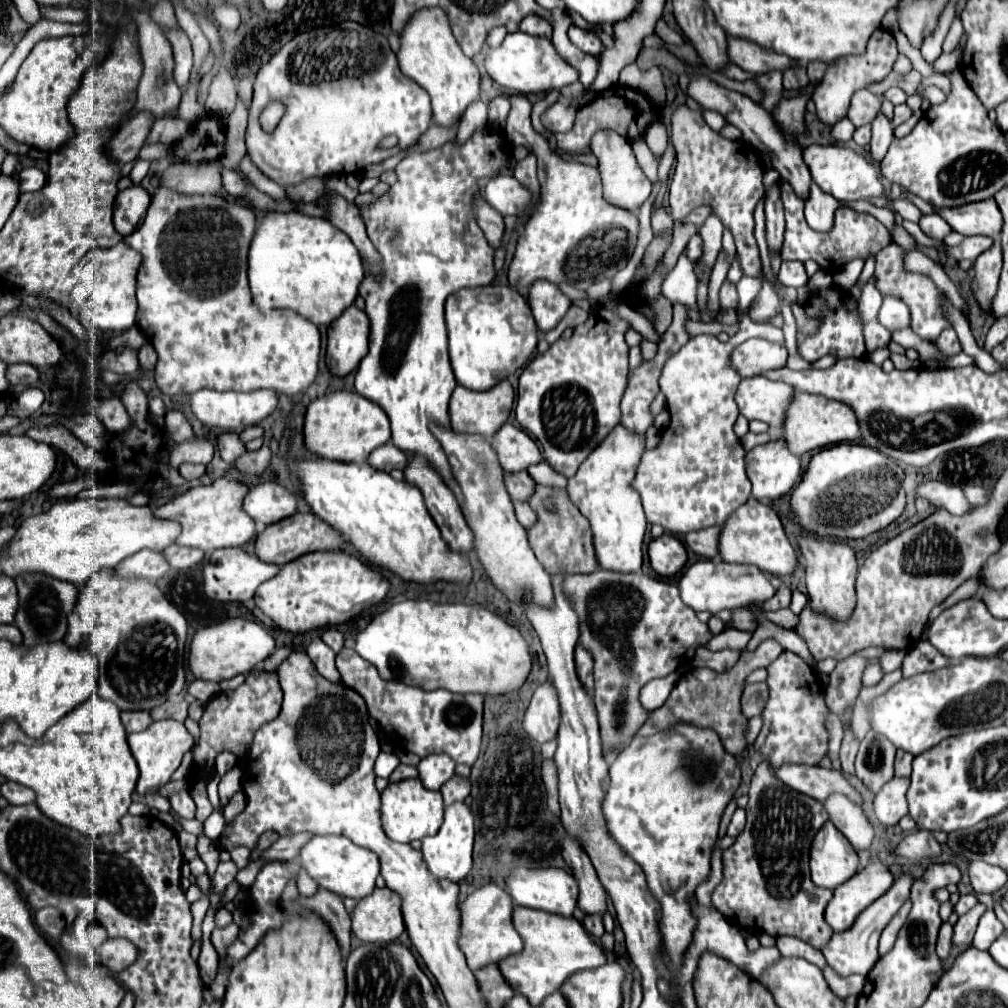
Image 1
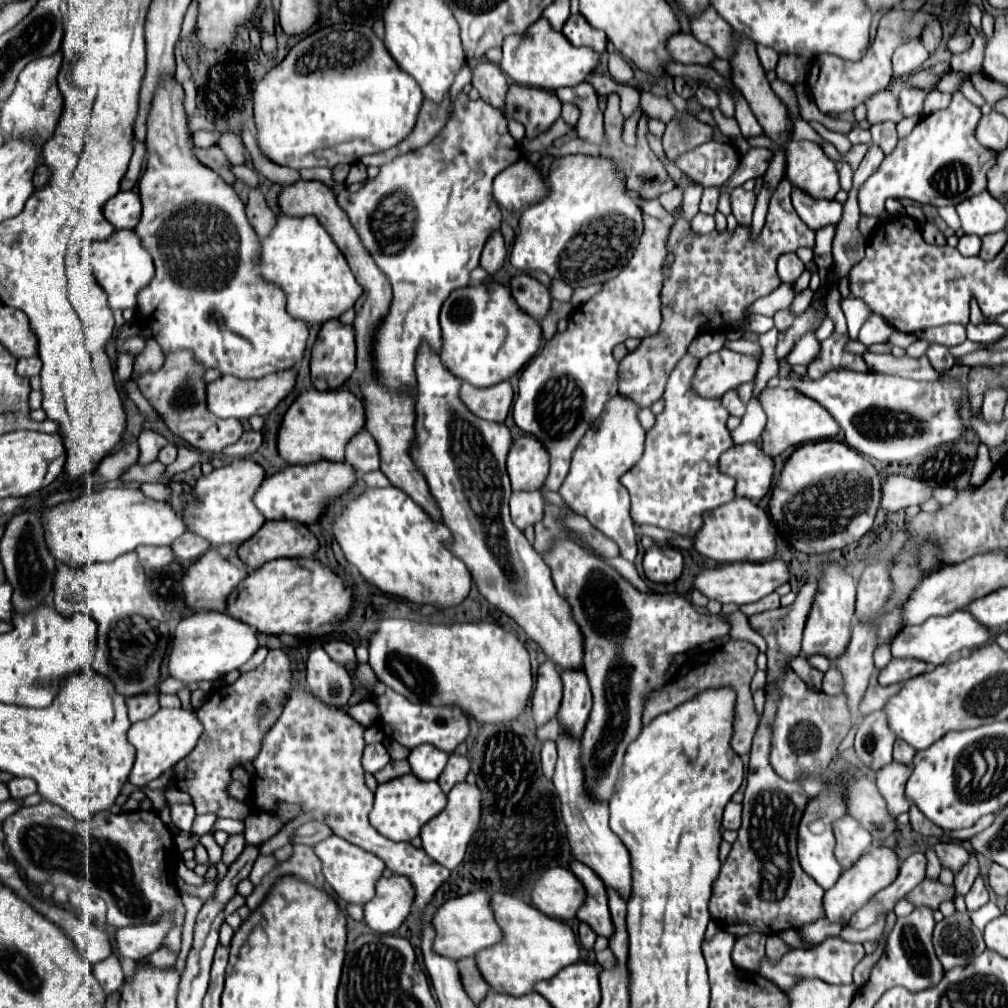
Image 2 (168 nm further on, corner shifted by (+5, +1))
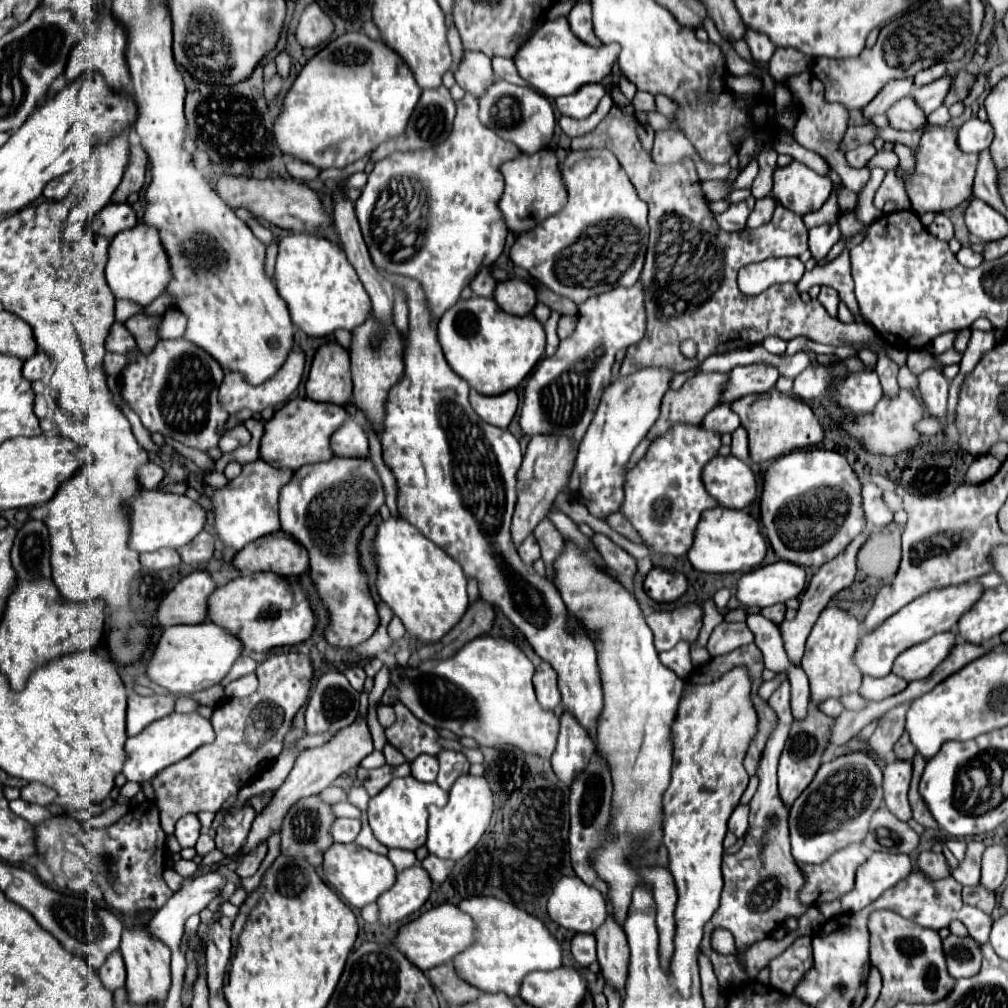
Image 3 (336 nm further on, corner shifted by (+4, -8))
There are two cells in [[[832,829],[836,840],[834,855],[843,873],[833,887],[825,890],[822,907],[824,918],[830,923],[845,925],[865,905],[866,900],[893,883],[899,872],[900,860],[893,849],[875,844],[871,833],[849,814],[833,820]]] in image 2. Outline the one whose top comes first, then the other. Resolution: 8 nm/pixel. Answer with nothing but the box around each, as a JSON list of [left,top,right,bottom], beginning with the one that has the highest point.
[[832,814,875,870],[822,844,900,924]]

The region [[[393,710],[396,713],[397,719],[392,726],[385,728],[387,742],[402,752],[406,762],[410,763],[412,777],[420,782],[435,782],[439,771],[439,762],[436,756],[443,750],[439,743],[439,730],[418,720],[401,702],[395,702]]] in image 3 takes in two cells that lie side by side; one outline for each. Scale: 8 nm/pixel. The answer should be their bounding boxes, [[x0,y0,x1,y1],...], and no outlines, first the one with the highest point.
[[385,702,443,762],[409,754,439,782]]

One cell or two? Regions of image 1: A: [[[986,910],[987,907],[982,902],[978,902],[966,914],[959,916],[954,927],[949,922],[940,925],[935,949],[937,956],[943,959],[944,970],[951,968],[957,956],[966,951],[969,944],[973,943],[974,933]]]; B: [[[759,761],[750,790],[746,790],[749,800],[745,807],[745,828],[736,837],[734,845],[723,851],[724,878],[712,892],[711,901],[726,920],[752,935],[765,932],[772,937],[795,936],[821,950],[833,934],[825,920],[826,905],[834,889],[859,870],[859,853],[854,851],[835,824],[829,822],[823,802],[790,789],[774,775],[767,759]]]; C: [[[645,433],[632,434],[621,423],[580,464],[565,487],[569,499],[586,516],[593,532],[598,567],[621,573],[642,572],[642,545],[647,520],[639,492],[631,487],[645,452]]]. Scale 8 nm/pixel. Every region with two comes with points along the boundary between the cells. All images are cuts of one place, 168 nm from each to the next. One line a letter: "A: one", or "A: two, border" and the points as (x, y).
A: two, border (953, 927), (953, 947), (943, 959)
B: two, border (828, 821), (813, 836), (809, 848), (808, 866), (810, 879), (816, 885), (833, 890)
C: one

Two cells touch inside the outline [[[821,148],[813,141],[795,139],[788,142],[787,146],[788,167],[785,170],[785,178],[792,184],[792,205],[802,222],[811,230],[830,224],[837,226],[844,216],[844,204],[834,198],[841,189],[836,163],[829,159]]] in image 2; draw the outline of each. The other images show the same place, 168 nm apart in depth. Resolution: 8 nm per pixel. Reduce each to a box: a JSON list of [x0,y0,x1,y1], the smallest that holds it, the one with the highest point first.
[[785,139,841,199],[791,185,844,230]]

